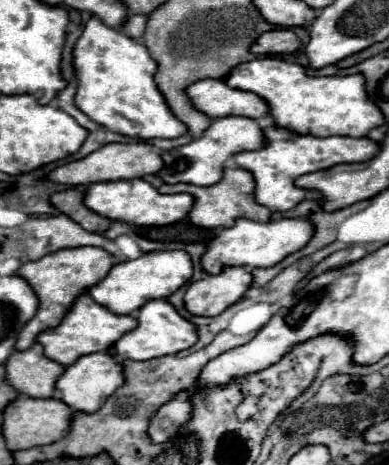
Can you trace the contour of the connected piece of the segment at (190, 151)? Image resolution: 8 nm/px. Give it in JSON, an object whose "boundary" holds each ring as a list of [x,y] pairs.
{"boundary":[[[221,117],[213,119],[213,123],[205,129],[205,133],[199,139],[193,139],[191,143],[163,151],[163,169],[157,173],[157,177],[163,183],[191,183],[191,185],[215,185],[223,177],[223,163],[225,159],[233,157],[241,151],[255,151],[265,145],[265,137],[261,127],[255,119],[249,117]]]}

